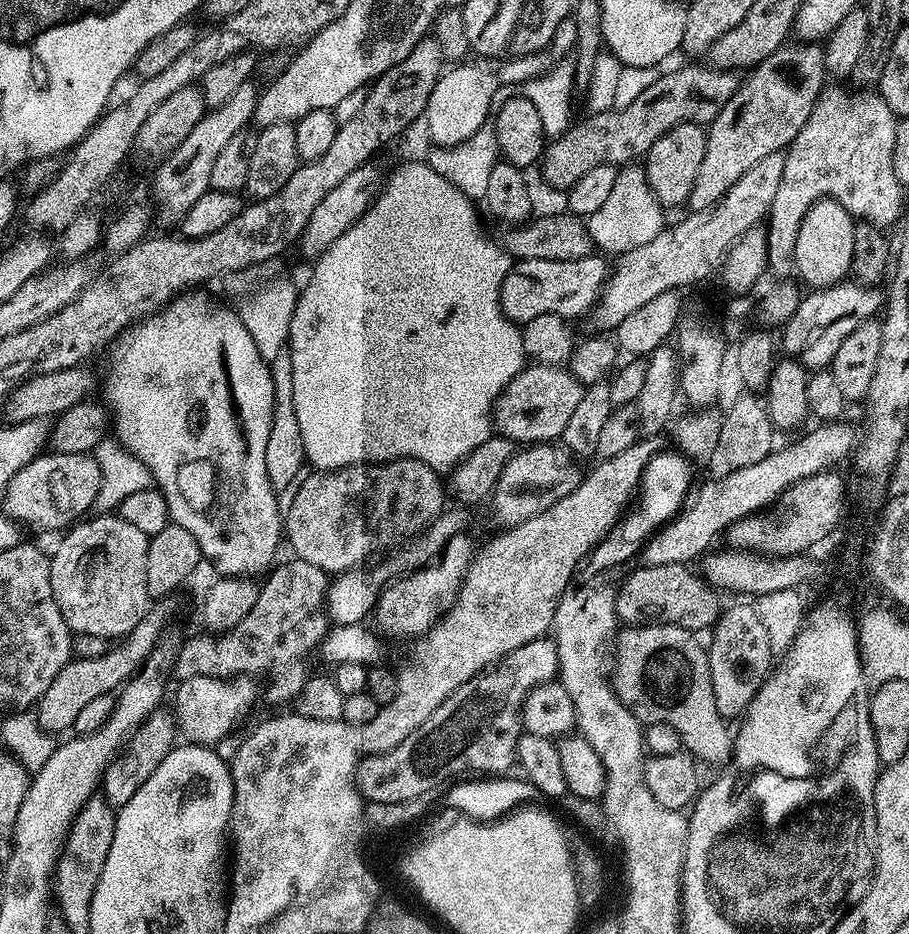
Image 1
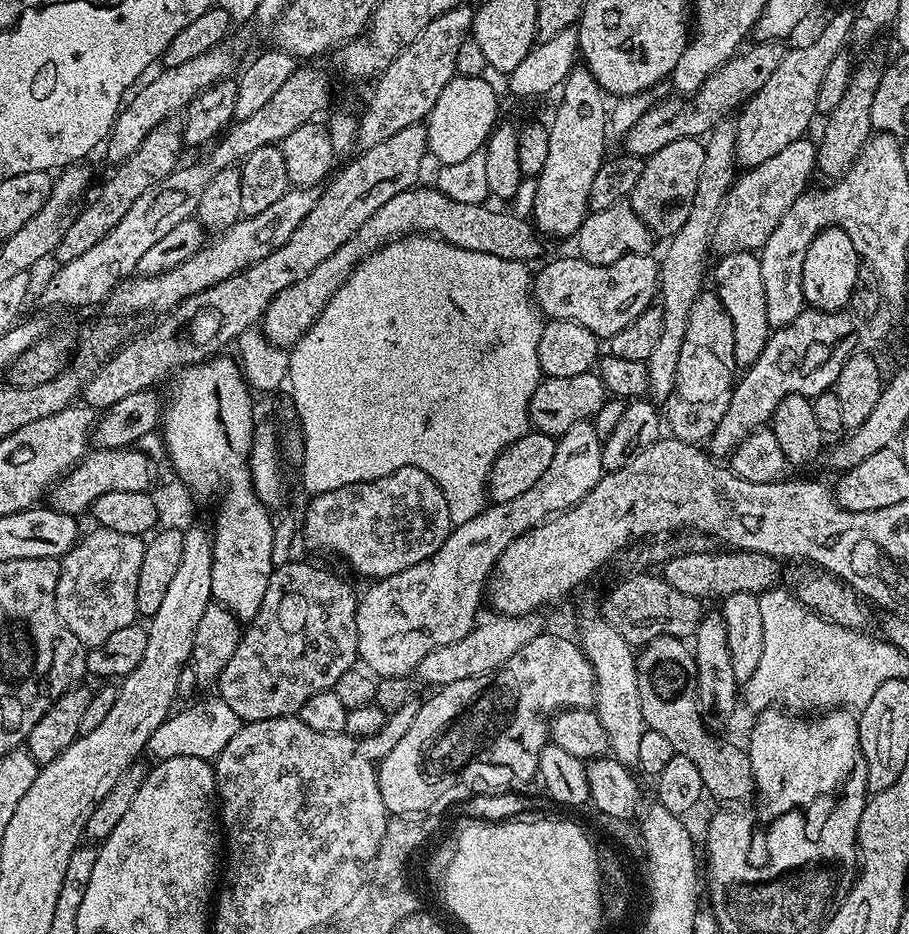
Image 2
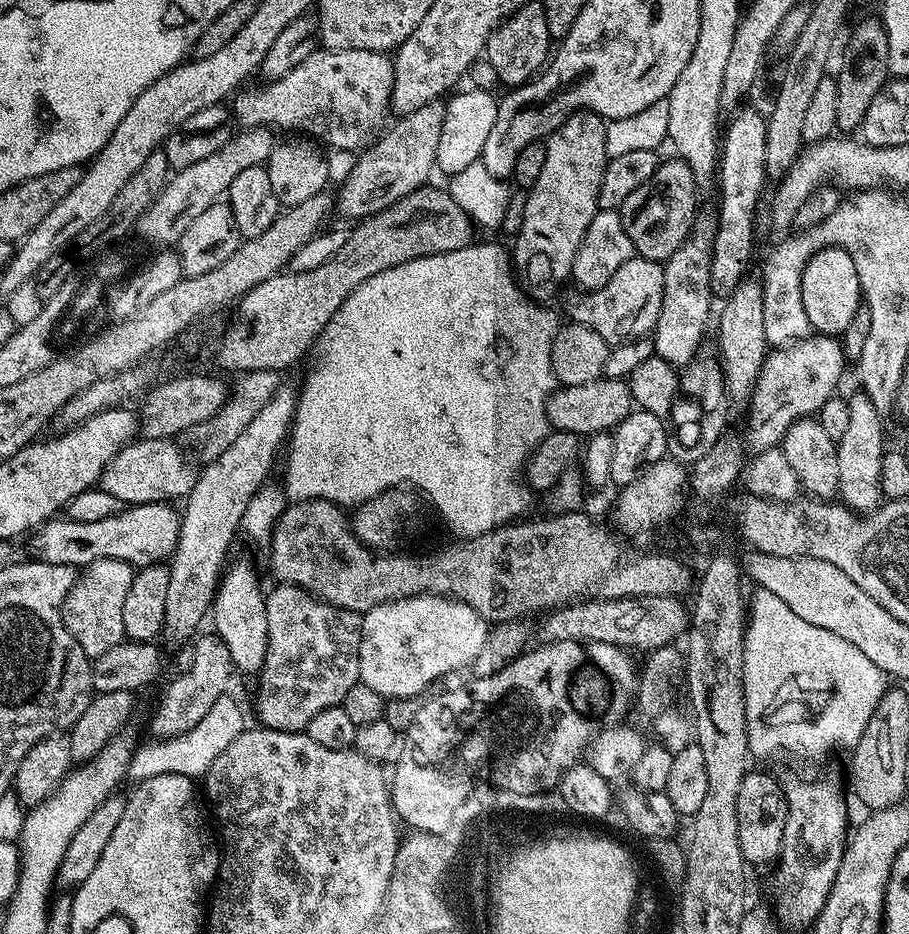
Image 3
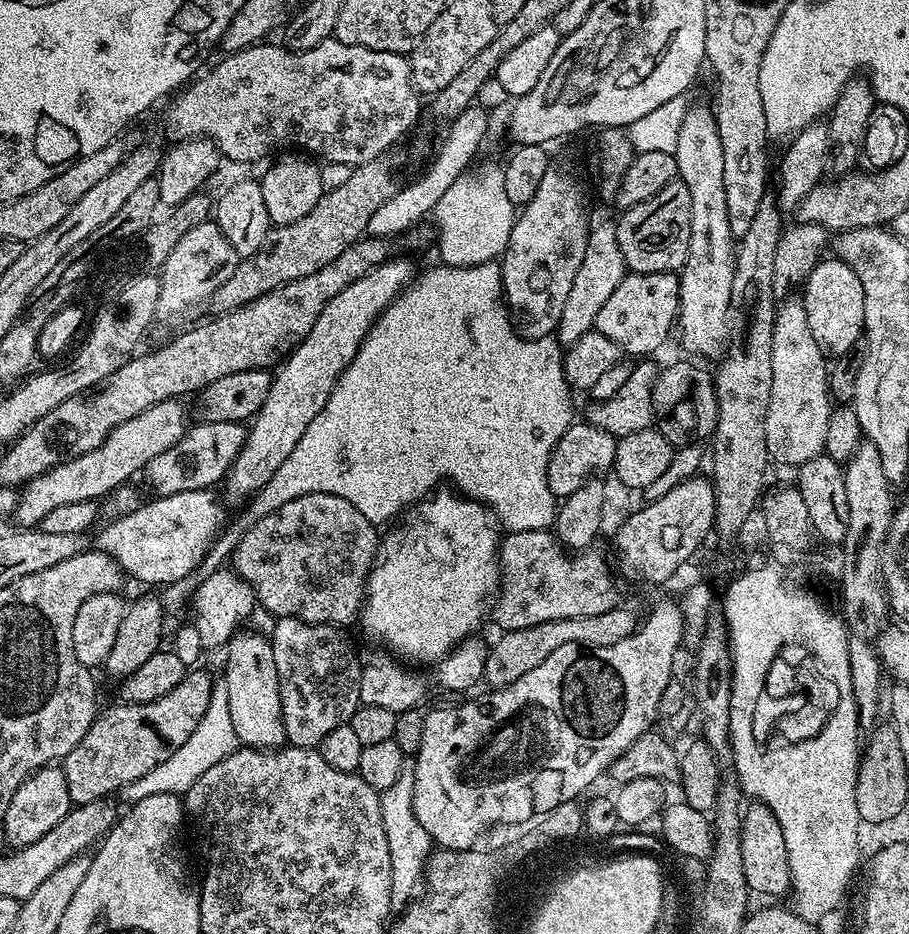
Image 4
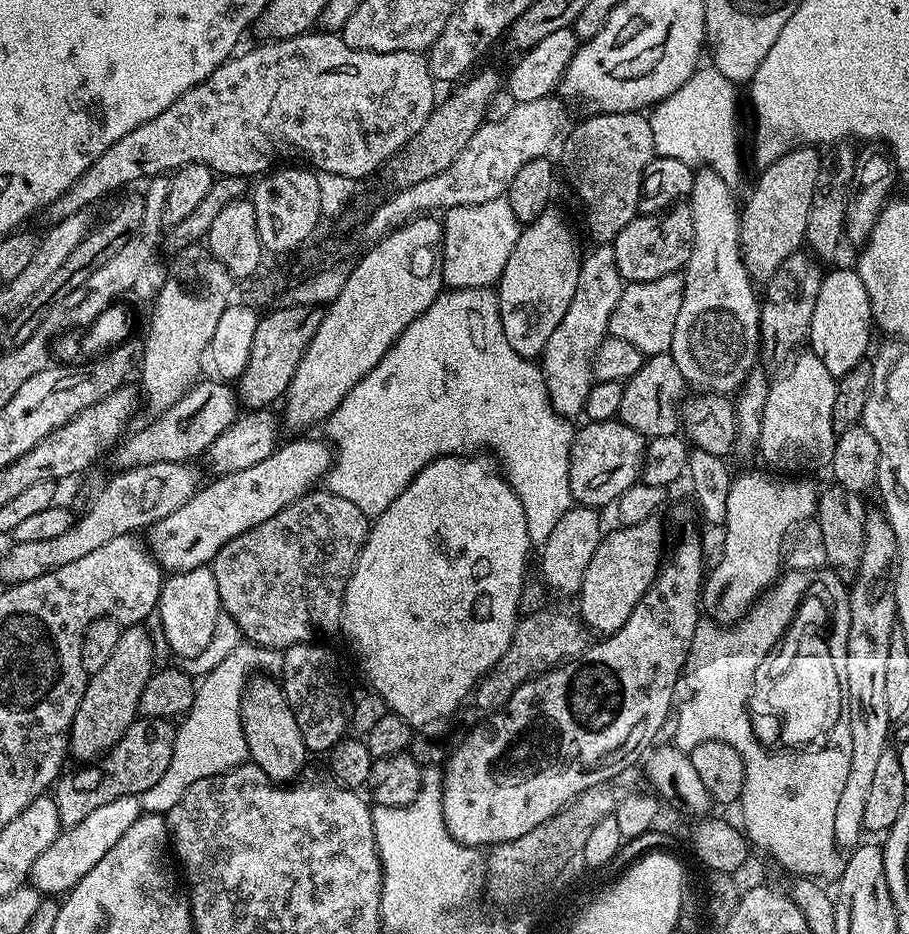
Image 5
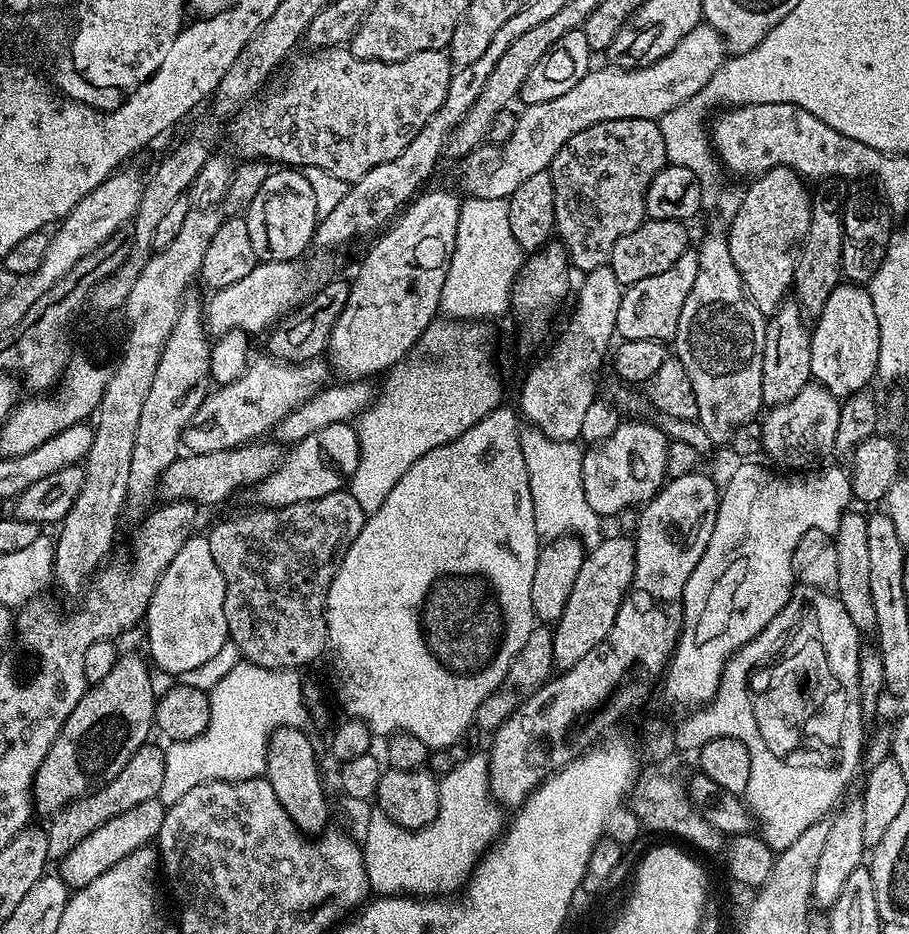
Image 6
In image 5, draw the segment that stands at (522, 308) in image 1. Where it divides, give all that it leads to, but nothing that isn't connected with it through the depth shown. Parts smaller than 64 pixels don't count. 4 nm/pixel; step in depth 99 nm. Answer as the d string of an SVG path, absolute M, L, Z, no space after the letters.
M671 272L650 282L625 283L618 306L614 306L614 314L610 314L608 336L638 346L645 357L671 352L674 322L678 322L678 310L682 310L683 293L684 278L680 272Z

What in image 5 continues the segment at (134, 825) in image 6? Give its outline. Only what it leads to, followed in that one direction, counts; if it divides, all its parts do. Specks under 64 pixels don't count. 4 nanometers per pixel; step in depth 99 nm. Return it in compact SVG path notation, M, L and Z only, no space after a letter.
M123 796L114 798L114 802L106 802L106 806L98 806L98 810L92 811L78 826L65 828L58 839L38 857L34 862L30 877L31 887L37 888L42 894L67 894L102 858L106 858L106 850L114 847L114 842L134 826L136 819L142 814L140 798L138 796Z

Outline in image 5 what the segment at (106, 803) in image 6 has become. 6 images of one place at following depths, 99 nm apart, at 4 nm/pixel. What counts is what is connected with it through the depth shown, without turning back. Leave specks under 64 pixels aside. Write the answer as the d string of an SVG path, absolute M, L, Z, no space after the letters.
M140 718L136 723L126 730L126 734L117 742L112 751L107 753L103 761L104 768L100 766L80 766L73 776L68 774L61 775L60 779L54 785L54 799L58 806L58 818L60 819L61 829L73 828L82 822L82 818L88 817L98 806L106 806L106 802L114 802L114 798L123 796L141 796L162 774L166 774L166 766L170 766L170 754L174 750L176 741L176 728L167 720L158 720L155 718Z

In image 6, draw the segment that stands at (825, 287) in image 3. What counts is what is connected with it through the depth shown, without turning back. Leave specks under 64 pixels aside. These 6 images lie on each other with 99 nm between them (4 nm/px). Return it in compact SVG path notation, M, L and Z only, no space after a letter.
M841 282L826 298L822 314L811 329L811 379L821 384L831 396L843 398L869 387L876 376L876 363L880 353L878 317L874 315L874 302L870 302L867 287Z

